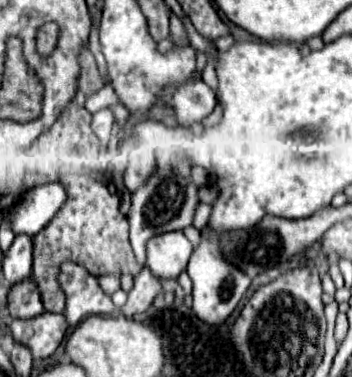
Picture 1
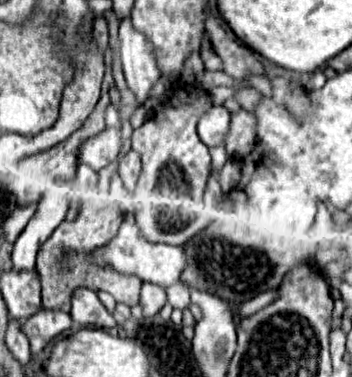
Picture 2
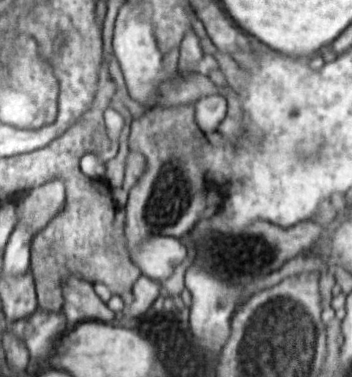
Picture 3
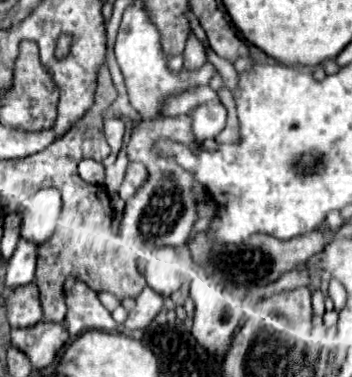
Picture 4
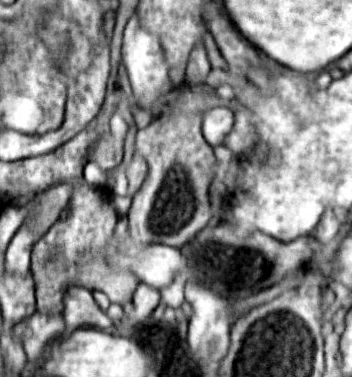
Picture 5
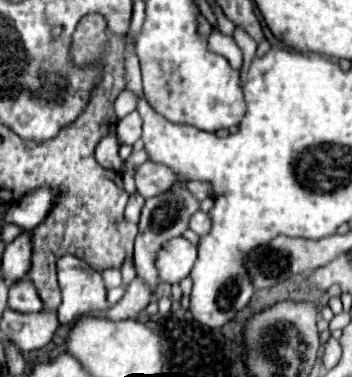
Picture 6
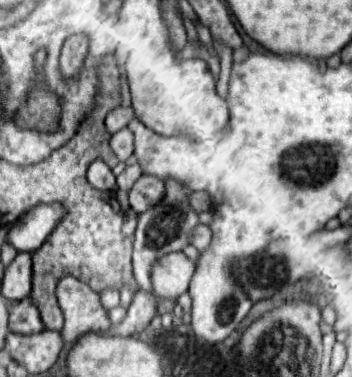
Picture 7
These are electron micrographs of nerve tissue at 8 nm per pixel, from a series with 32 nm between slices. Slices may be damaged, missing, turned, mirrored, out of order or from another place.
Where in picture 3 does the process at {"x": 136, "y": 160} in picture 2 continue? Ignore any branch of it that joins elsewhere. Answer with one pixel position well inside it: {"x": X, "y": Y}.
{"x": 135, "y": 162}

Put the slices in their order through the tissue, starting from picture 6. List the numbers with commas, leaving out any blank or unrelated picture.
6, 7, 1, 4, 3, 5, 2

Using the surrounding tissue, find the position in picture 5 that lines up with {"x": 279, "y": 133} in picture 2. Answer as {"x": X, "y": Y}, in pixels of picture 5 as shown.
{"x": 285, "y": 134}

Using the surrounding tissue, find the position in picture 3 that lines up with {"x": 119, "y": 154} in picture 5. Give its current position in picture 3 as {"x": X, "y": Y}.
{"x": 115, "y": 146}

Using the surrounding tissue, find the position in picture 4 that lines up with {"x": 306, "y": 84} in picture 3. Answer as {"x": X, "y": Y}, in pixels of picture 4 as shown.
{"x": 308, "y": 97}

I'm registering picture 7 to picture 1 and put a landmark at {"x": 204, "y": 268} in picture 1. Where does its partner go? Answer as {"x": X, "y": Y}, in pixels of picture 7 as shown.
{"x": 204, "y": 290}

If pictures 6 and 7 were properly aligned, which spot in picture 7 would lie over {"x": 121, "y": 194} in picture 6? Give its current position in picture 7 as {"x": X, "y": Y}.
{"x": 116, "y": 212}

